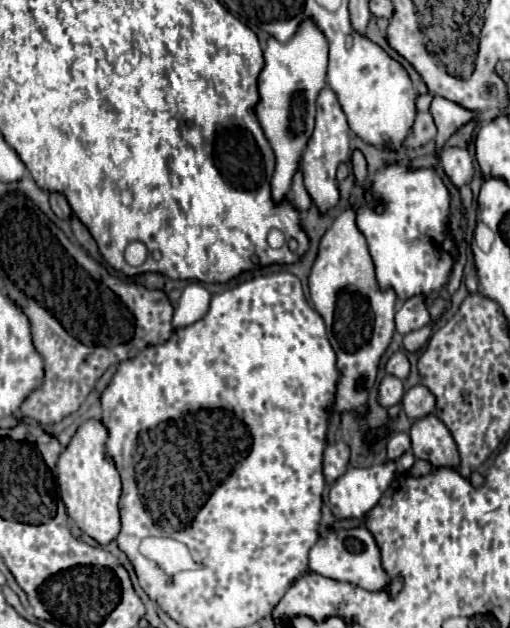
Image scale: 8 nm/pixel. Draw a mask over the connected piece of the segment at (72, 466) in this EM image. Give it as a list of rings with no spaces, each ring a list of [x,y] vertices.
[[[87,420],[79,426],[69,446],[57,460],[57,482],[61,490],[61,500],[67,506],[67,514],[77,522],[77,526],[95,538],[99,544],[109,544],[117,538],[121,530],[119,520],[119,496],[121,478],[115,464],[105,454],[107,428],[101,420]]]

